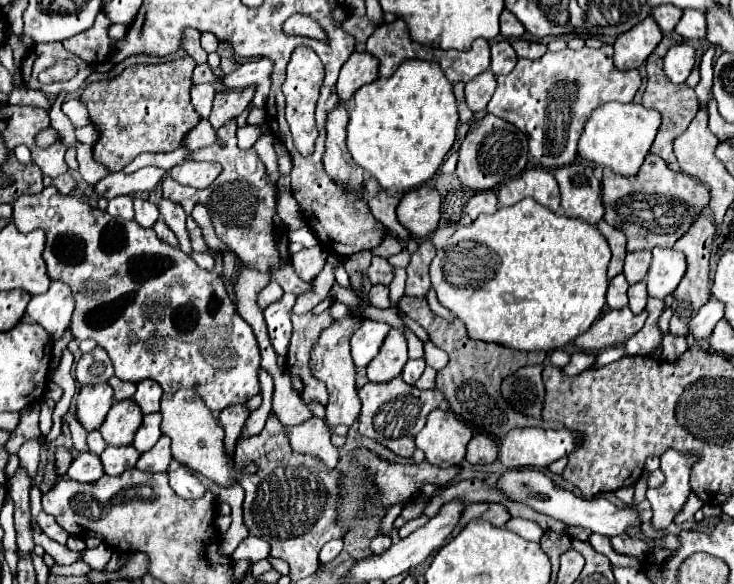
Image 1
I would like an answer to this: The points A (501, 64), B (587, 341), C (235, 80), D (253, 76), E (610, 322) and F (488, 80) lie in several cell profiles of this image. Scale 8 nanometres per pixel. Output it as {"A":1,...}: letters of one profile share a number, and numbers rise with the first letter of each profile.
{"A":1,"B":2,"C":3,"D":3,"E":2,"F":4}

